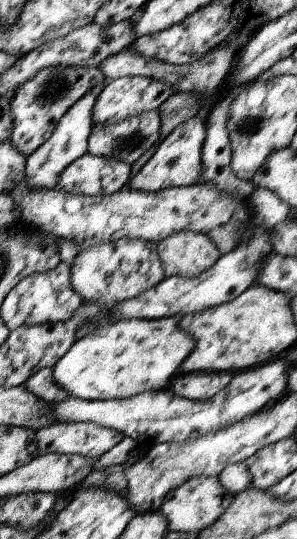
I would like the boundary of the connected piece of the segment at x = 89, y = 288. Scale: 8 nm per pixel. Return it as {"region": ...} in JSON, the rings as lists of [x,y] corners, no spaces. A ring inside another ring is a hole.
{"region":[[[122,237],[80,249],[70,266],[71,287],[86,304],[111,306],[134,298],[166,278],[156,247],[157,244],[150,241]]]}

